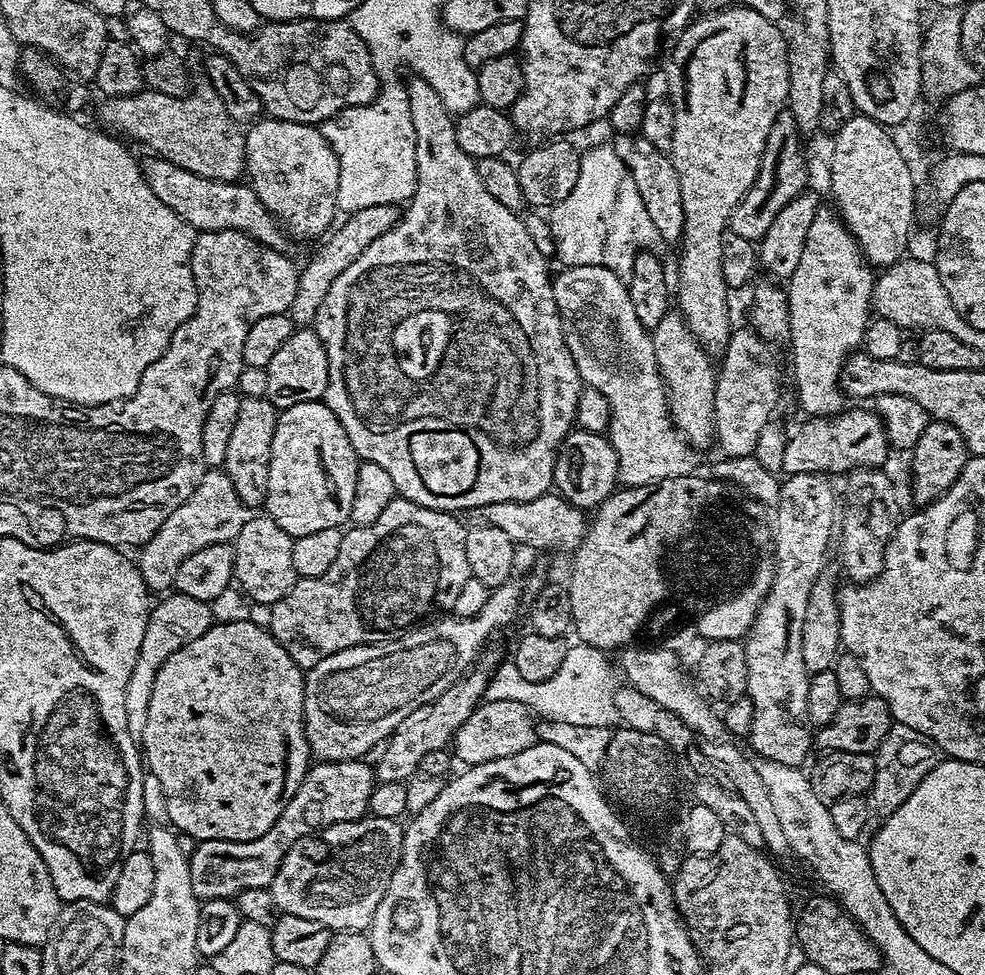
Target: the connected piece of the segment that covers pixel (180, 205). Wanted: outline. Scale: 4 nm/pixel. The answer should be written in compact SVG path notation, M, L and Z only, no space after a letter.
M155 155L150 159L142 164L144 180L152 187L154 195L170 206L170 210L174 210L174 214L182 218L185 224L195 228L197 233L238 230L271 248L285 247L285 229L270 210L262 206L258 194L247 183L202 178L198 174L190 174L190 170L174 166L160 156Z

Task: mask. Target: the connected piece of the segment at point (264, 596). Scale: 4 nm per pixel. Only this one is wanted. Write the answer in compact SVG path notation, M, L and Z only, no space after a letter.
M267 514L249 515L246 526L242 526L234 541L234 580L249 601L271 606L278 603L296 585L298 577L294 570L293 539L293 536L286 534L286 530L282 530L282 526L278 526L278 522L274 522Z

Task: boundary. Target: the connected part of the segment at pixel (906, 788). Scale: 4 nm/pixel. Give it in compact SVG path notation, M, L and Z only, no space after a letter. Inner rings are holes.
M893 723L874 755L876 773L870 800L874 805L875 815L877 812L880 818L887 818L894 810L898 810L898 806L902 806L902 802L906 802L906 798L910 798L910 794L918 790L918 782L922 782L922 778L926 778L926 774L930 774L930 770L934 770L938 762L938 749L928 737L918 730L910 730L910 726L897 723Z

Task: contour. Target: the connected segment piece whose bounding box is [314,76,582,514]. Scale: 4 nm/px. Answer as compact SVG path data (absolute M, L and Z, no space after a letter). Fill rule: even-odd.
M417 76L407 81L406 87L416 134L416 189L412 199L407 201L400 221L389 232L382 234L382 238L370 242L362 258L346 266L346 270L334 278L326 298L322 298L314 327L318 338L322 338L326 346L326 358L330 366L323 403L327 404L346 430L357 457L361 461L374 462L374 466L382 466L382 470L386 470L386 474L390 474L390 479L394 481L397 493L418 506L460 514L463 508L479 510L490 502L526 502L547 496L553 487L556 453L576 424L578 398L582 391L578 366L564 337L566 325L560 319L560 308L554 298L553 277L550 272L548 276L548 264L535 238L519 220L520 216L502 206L486 190L482 177L476 172L477 161L458 146L453 113L446 110L434 88ZM412 280L416 280L416 296L420 296L420 284L424 284L424 292L428 292L428 296L424 296L424 304L420 304L420 300L412 304ZM440 280L444 280L444 292L452 292L452 296L444 296L444 300L452 300L452 304L440 304ZM392 316L400 316L400 320L408 320L408 324L388 324Z

